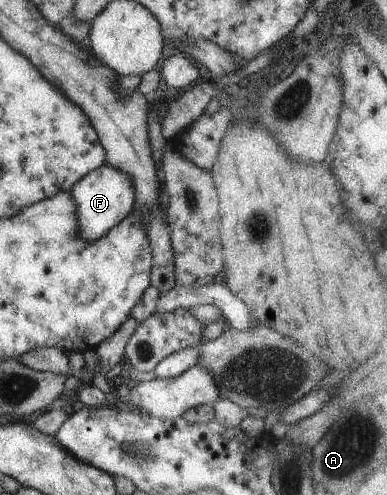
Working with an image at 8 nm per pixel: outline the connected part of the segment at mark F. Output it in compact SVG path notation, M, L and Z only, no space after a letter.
M108 164L89 171L81 177L71 189L71 199L74 202L77 217L77 234L86 241L95 240L117 221L124 219L135 205L135 193L131 177Z

